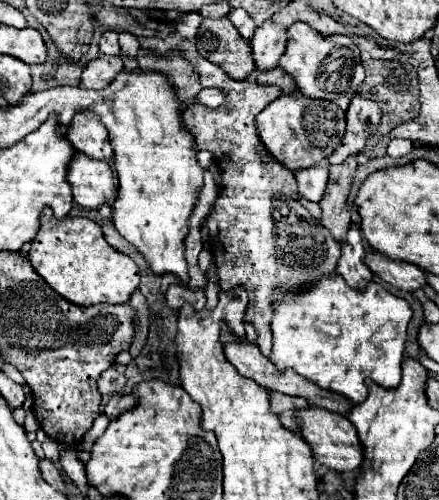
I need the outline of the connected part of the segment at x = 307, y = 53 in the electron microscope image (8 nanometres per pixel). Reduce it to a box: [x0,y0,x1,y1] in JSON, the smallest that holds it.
[280,22,364,112]

